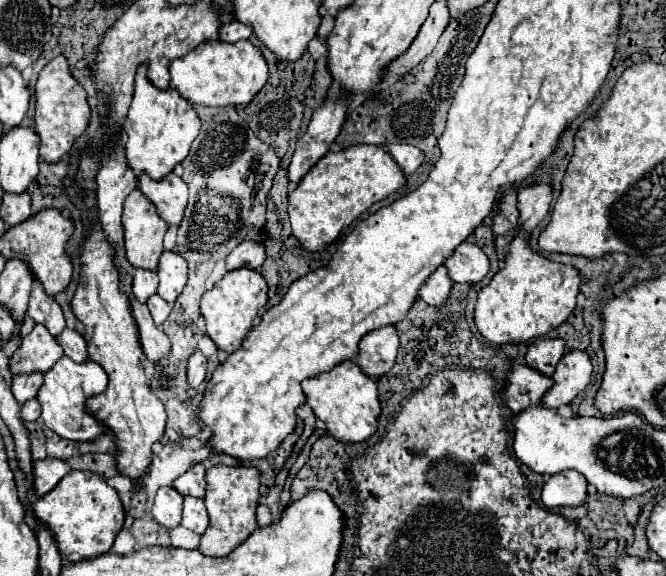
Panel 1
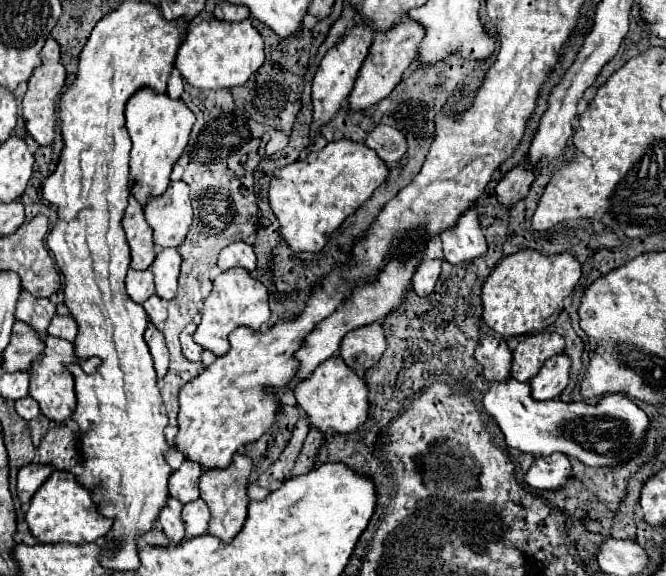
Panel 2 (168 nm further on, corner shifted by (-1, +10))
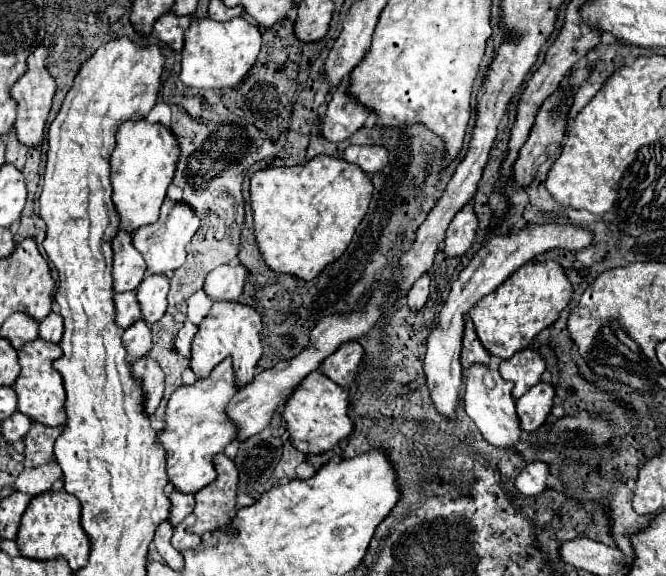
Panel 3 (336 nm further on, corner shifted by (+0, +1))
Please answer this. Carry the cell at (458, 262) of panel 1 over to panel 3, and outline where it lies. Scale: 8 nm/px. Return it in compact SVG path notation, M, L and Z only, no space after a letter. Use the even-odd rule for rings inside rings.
M467 204L455 214L453 222L447 228L445 250L443 250L445 256L459 258L465 252L469 252L475 242L475 234L477 234L477 216L475 216L473 208Z

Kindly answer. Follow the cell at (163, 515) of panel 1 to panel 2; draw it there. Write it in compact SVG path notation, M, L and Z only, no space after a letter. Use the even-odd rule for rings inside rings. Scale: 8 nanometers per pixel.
M170 497L168 503L166 503L166 507L160 513L160 519L158 519L162 531L166 533L166 537L170 539L172 545L180 545L180 541L186 537L180 511L182 511L182 503L178 499Z

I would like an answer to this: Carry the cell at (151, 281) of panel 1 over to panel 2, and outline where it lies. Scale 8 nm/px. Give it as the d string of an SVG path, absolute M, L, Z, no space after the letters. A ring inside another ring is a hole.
M128 271L126 277L126 293L134 303L144 303L148 297L154 295L154 277L152 273L146 271Z

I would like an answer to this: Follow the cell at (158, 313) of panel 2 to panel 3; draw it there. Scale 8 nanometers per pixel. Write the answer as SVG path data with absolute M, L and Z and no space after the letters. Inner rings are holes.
M139 320L133 326L129 326L123 334L123 344L127 346L127 352L129 352L127 358L131 358L133 362L135 358L145 356L151 350L151 338L153 338L153 332L149 322Z

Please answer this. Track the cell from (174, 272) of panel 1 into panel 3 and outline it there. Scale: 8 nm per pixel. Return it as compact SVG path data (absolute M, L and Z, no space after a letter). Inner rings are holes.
M145 274L145 280L139 286L139 304L143 310L143 320L157 322L167 310L167 292L169 278L165 274Z

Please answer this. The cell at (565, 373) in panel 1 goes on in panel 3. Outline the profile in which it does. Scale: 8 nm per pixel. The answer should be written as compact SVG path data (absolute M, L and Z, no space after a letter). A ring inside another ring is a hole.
M539 382L517 400L517 416L527 432L537 430L547 420L553 406L553 396L555 396L553 384Z

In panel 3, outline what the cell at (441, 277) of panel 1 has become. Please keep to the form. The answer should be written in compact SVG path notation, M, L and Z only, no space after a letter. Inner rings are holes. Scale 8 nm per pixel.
M423 274L419 282L415 284L415 288L411 288L411 292L407 294L407 306L411 310L421 310L425 306L427 296L429 296L429 284L431 284L429 274Z

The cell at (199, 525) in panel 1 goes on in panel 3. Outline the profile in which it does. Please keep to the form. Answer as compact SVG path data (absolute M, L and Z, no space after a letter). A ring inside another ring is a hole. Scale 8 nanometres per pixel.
M189 514L179 526L175 526L171 544L173 544L179 552L193 550L193 548L197 548L197 546L201 544L201 538L191 532L191 526L193 526L193 524L195 524L195 514Z

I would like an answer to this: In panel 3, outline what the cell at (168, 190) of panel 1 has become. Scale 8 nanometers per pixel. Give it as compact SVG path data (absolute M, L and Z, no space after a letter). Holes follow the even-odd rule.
M165 200L161 206L161 216L155 224L143 226L133 234L133 246L143 254L145 262L147 262L147 270L153 274L169 274L175 272L177 268L181 268L185 264L187 258L187 244L191 242L193 234L197 232L201 220L199 216L191 210L191 206L187 206L185 202L173 202L173 200Z

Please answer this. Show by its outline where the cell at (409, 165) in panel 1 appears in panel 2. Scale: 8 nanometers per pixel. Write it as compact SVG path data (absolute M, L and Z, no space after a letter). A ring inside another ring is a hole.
M378 125L374 127L368 137L364 139L364 145L374 149L378 153L378 157L384 163L396 163L402 159L402 155L406 153L406 139L404 135L388 125Z

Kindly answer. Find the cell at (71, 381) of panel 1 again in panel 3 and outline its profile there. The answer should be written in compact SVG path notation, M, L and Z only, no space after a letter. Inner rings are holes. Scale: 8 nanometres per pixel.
M51 312L45 320L39 322L39 338L35 342L29 342L27 346L23 346L23 350L19 350L21 372L13 384L13 388L19 396L17 410L27 414L29 418L33 418L33 422L39 422L45 426L63 426L67 422L63 380L61 380L61 374L53 368L53 360L63 356L63 352L59 348L61 338L63 338L63 318L61 318L61 314Z

